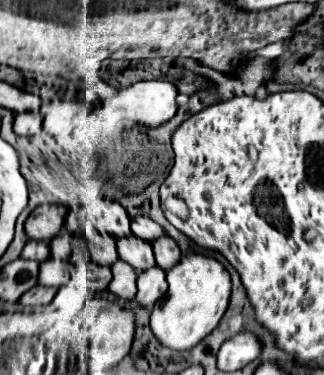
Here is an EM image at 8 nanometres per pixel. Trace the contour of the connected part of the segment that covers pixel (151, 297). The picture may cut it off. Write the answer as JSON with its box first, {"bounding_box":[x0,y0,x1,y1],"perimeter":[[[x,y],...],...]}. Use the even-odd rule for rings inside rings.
{"bounding_box":[136,266,168,306],"perimeter":[[[154,266],[146,272],[142,272],[138,276],[138,294],[136,294],[136,302],[140,306],[150,306],[150,304],[156,304],[168,290],[168,284],[166,284],[166,278],[164,278],[164,270]]]}

